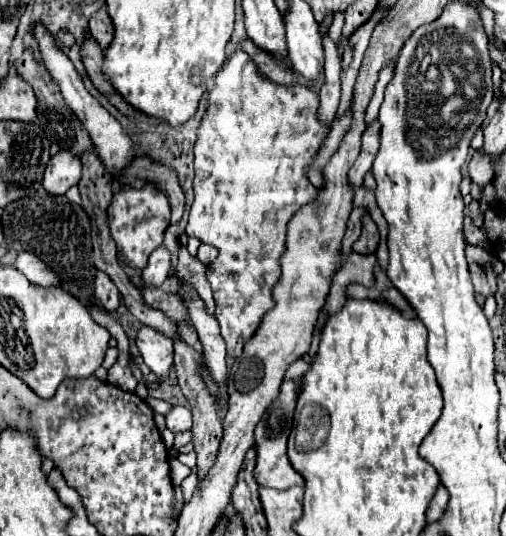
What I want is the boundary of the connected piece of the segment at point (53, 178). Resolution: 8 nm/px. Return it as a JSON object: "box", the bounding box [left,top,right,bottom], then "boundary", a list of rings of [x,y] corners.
{"box":[42,150,82,196],"boundary":[[[60,150],[48,160],[42,186],[48,194],[62,196],[70,186],[78,184],[80,172],[82,172],[80,158],[70,150]]]}

